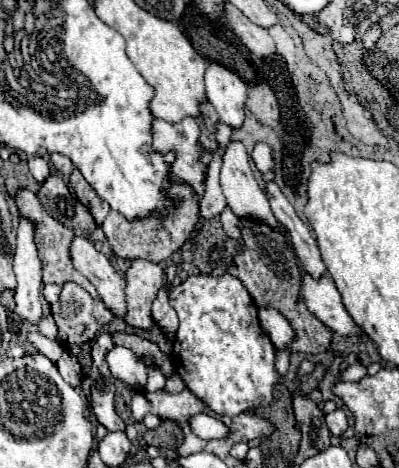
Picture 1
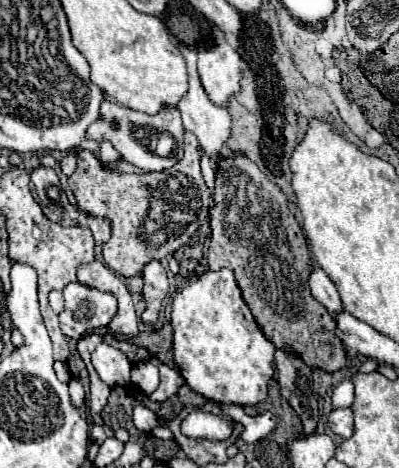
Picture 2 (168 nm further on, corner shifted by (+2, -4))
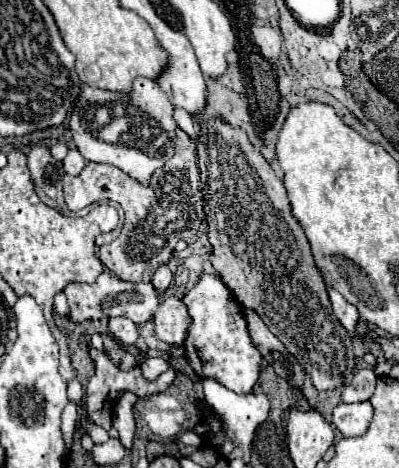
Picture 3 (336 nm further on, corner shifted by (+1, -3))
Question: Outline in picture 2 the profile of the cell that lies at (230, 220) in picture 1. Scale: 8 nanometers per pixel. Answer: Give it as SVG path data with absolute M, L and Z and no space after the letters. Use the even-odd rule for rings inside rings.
M202 155L202 163L200 165L202 165L202 177L204 177L208 189L214 193L214 177L216 177L216 173L212 169L212 161L206 155Z

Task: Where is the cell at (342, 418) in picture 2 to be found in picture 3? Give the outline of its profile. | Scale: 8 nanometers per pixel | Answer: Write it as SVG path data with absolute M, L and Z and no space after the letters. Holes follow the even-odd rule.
M371 402L357 404L339 404L333 410L333 422L343 436L361 436L373 420Z

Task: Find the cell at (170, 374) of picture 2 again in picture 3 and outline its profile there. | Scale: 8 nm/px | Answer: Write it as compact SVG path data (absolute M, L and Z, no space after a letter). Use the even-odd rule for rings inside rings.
M89 348L89 352L91 352L91 358L93 358L93 362L95 362L95 373L93 374L93 378L89 380L89 384L87 384L87 416L97 424L97 426L103 426L105 430L109 430L111 428L111 404L113 404L113 400L117 398L117 394L121 392L121 390L131 390L131 392L135 392L139 398L147 398L147 396L151 396L151 394L155 394L155 392L165 392L167 388L169 388L169 384L173 382L173 378L175 378L175 372L173 372L173 368L169 368L165 374L159 374L159 378L157 380L147 380L145 376L143 376L143 372L141 372L141 368L139 366L135 366L133 370L129 370L129 372L121 372L109 358L107 358L107 354L105 352L101 352L101 350L95 350L95 348Z

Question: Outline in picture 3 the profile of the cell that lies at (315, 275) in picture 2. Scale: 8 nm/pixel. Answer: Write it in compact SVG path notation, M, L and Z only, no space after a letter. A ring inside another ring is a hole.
M329 288L329 298L331 298L331 302L333 302L333 312L335 312L335 316L337 316L337 320L345 326L345 330L351 334L351 336L359 336L357 334L357 324L359 324L359 312L357 312L357 308L351 304L351 302L347 302L337 290L333 290L333 288Z

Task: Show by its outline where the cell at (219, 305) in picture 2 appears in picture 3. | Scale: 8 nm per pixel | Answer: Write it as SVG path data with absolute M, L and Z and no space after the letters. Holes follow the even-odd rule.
M205 274L195 288L191 288L185 296L183 302L189 308L191 314L191 328L185 340L185 356L193 370L201 378L215 378L229 390L247 394L251 392L253 384L259 380L259 370L261 370L261 354L253 346L249 332L247 332L247 322L243 318L243 308L231 294L231 290L223 284L219 276Z

